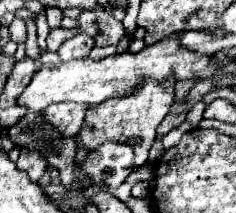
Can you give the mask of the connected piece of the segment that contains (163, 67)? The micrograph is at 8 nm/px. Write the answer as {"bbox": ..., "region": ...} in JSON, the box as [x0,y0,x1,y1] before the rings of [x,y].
{"bbox":[18,34,218,110],"region":[[[172,34],[170,38],[164,38],[152,46],[146,46],[142,52],[132,54],[116,54],[102,60],[72,60],[72,62],[60,62],[60,64],[48,64],[42,66],[38,72],[34,72],[30,84],[26,86],[24,94],[18,96],[18,106],[30,108],[30,110],[46,110],[50,104],[58,102],[84,102],[84,104],[98,104],[106,98],[112,98],[114,94],[126,94],[140,76],[154,76],[158,80],[164,80],[170,72],[176,74],[176,80],[186,80],[194,76],[212,76],[218,66],[212,66],[212,56],[198,54],[184,50],[180,46],[180,38]]]}

